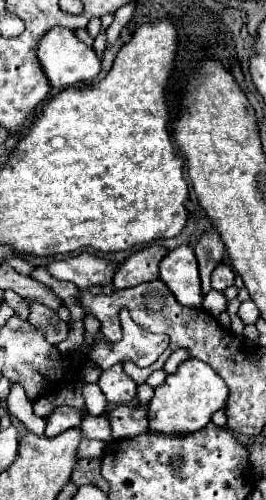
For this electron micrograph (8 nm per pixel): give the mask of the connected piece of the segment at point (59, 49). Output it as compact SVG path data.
M56 26L42 36L40 48L38 48L38 58L40 58L40 64L44 68L44 74L50 80L52 88L62 88L62 86L82 82L82 80L90 80L100 72L100 58L96 56L94 48L90 48L82 40L78 40L74 30L62 28L62 26Z

